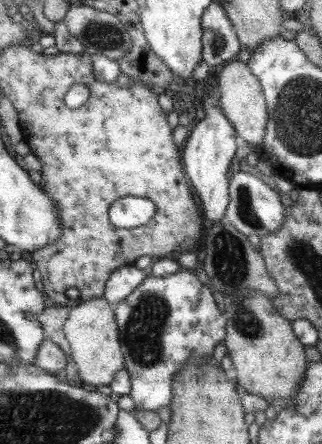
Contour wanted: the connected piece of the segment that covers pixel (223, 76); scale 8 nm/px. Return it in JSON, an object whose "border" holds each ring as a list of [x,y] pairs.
{"border":[[[235,58],[224,64],[222,71],[217,77],[219,81],[218,94],[220,95],[220,104],[228,119],[235,126],[236,131],[239,132],[240,139],[250,143],[253,151],[258,157],[261,157],[266,136],[264,129],[266,129],[266,121],[268,121],[268,113],[266,113],[266,102],[262,95],[262,88],[260,87],[259,78],[251,71],[248,64],[240,62]]]}

